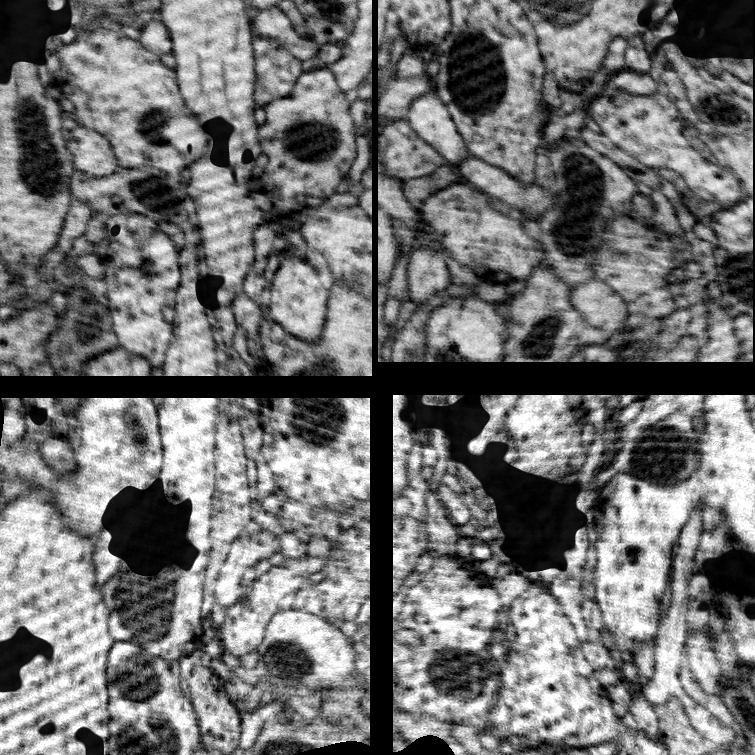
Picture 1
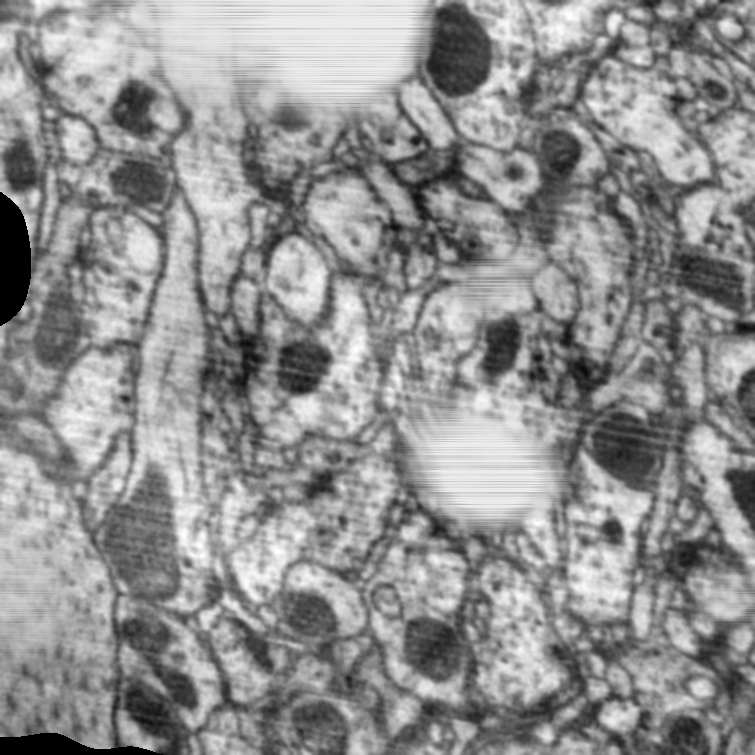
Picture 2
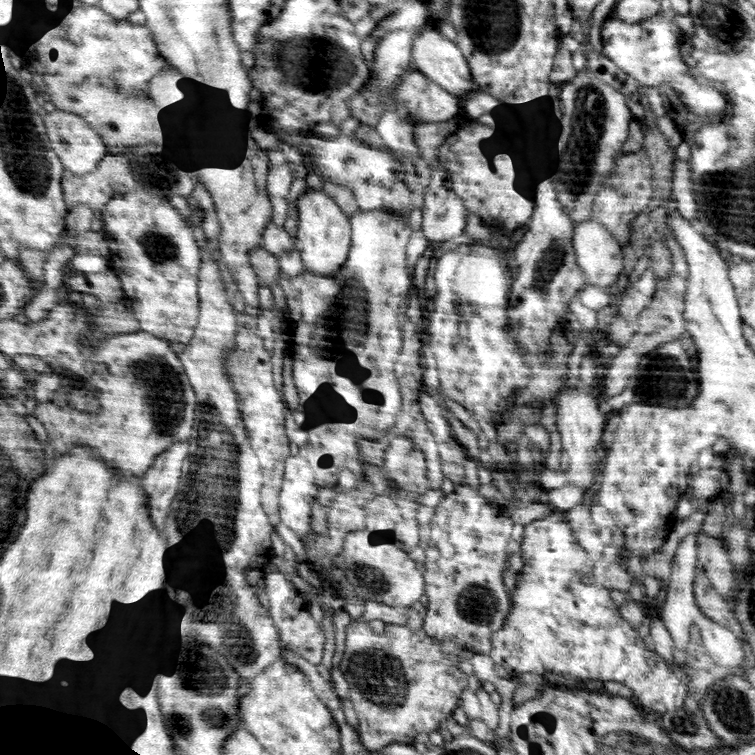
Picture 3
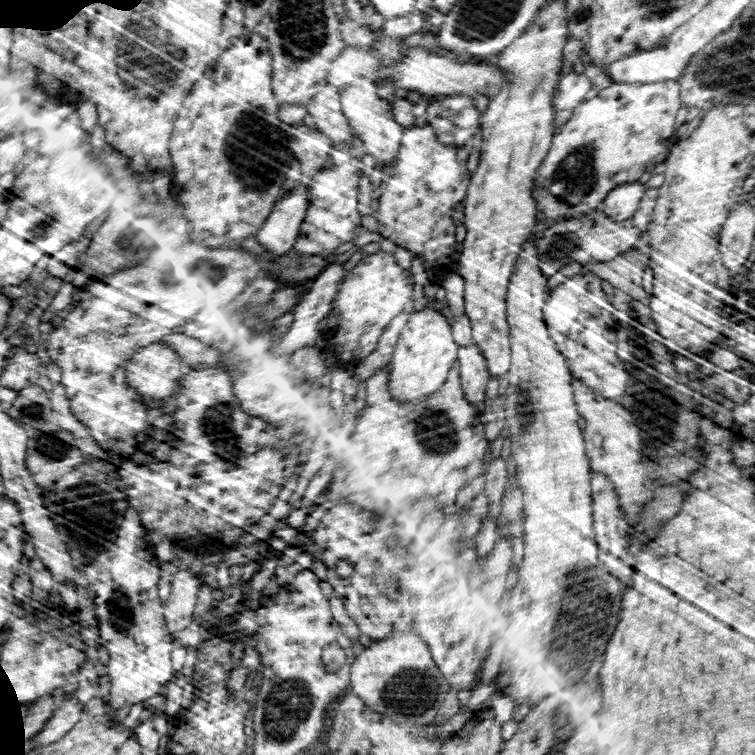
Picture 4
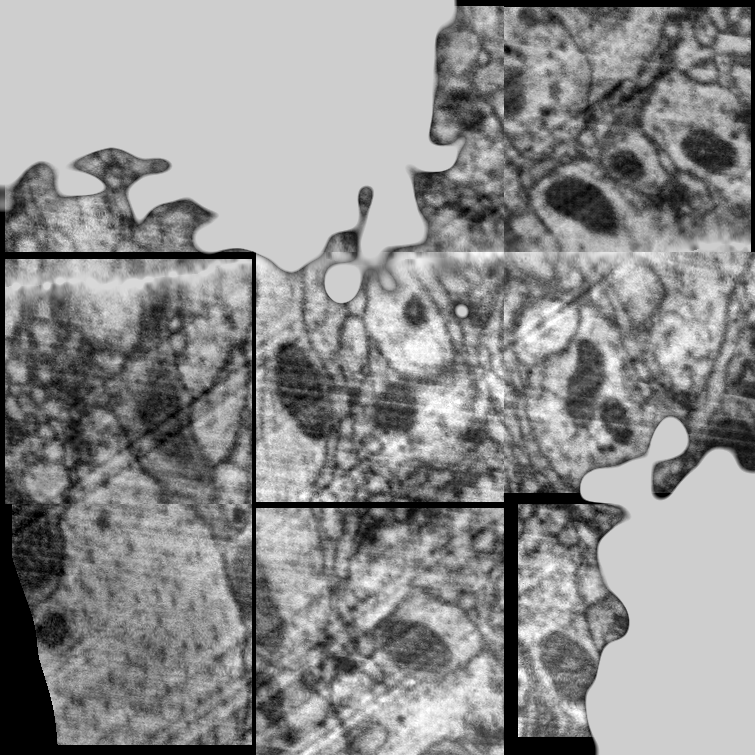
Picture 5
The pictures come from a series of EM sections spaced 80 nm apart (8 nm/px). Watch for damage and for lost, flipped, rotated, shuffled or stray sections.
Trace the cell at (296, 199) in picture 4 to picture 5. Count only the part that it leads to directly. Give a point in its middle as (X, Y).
(504, 180)

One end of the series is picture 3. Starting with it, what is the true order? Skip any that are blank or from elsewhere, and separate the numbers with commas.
3, 1, 2, 4, 5

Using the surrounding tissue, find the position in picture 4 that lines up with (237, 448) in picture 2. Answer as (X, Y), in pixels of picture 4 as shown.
(495, 512)

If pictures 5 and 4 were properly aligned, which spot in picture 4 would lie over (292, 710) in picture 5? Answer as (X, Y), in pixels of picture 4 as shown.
(541, 747)

